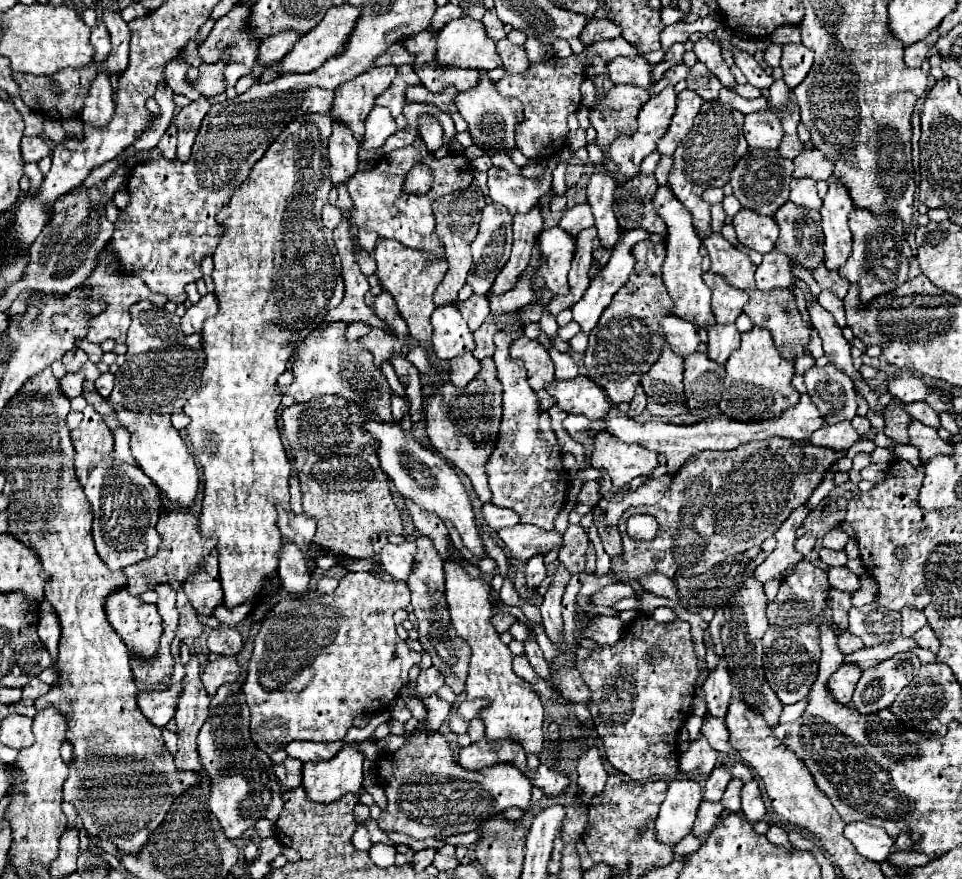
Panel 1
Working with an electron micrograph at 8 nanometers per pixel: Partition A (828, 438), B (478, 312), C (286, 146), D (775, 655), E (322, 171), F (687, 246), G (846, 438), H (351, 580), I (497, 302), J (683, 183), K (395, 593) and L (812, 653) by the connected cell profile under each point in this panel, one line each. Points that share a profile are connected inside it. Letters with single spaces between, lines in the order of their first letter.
A G
B
C E
D L
F
H K
I
J

